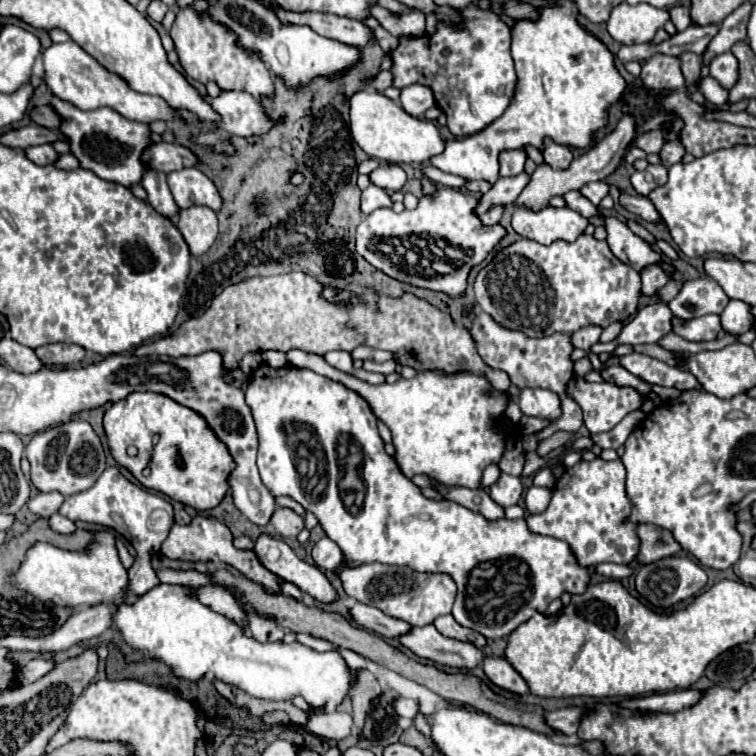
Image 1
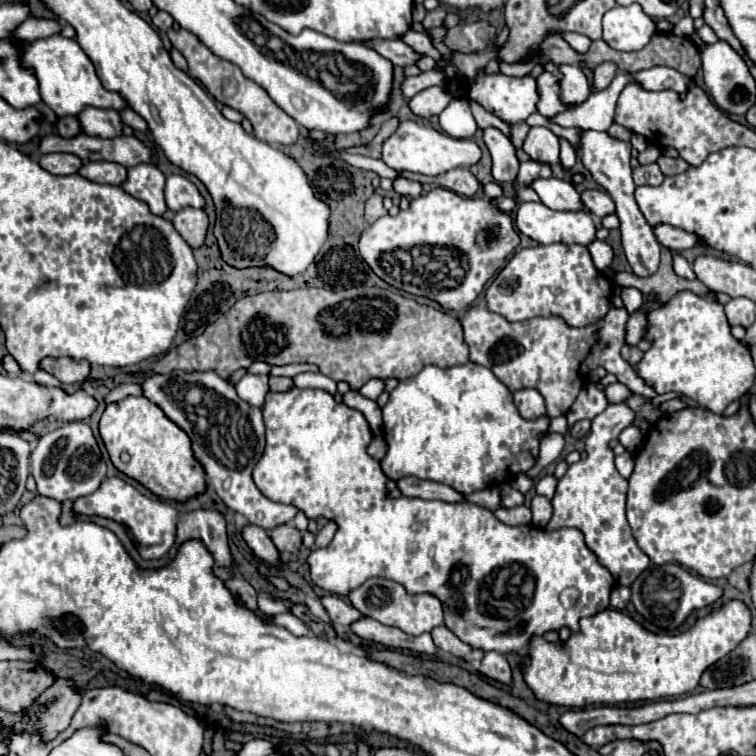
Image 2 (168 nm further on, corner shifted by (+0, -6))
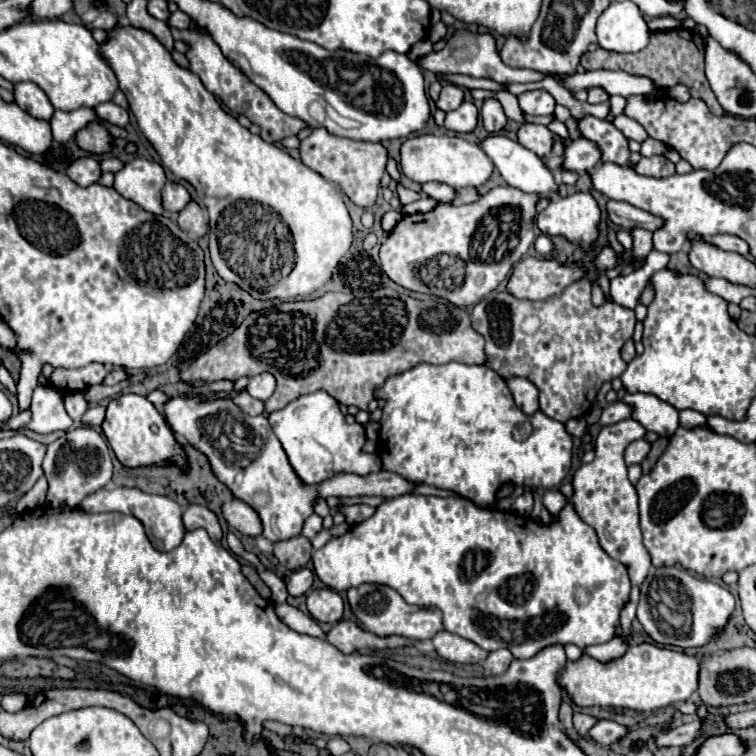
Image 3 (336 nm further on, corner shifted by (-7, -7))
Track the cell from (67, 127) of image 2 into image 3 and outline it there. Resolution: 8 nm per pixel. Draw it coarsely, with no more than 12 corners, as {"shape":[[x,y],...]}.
{"shape":[[88,123],[74,139],[80,149],[108,151],[112,137],[106,127]]}

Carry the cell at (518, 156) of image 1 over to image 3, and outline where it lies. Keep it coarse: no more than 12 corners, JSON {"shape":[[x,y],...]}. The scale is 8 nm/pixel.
{"shape":[[496,99],[484,101],[480,111],[484,129],[500,133],[508,121]]}

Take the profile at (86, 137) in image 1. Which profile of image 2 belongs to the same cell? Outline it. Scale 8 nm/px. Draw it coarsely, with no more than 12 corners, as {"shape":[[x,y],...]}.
{"shape":[[85,108],[79,116],[89,136],[121,136],[113,108]]}

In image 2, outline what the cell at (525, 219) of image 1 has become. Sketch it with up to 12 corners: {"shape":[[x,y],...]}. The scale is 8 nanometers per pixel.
{"shape":[[521,202],[515,226],[539,244],[595,238],[589,210],[557,212]]}

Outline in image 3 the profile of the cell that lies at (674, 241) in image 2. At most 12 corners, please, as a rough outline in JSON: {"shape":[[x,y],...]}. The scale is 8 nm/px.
{"shape":[[714,235],[718,249],[748,257],[748,245],[736,235]]}

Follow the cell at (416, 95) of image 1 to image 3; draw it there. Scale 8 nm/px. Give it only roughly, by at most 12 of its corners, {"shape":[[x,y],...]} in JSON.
{"shape":[[452,83],[444,85],[436,109],[444,113],[458,109],[464,91]]}

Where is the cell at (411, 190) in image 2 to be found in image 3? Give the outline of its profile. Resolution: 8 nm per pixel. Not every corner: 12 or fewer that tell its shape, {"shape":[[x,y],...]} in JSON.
{"shape":[[424,183],[422,193],[436,201],[452,201],[456,191],[444,183]]}

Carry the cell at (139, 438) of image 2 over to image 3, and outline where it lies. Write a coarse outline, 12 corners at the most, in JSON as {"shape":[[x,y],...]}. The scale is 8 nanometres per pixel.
{"shape":[[128,393],[102,429],[124,467],[180,461],[162,413]]}

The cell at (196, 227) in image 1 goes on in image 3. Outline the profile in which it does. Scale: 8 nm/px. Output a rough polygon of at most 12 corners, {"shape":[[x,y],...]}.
{"shape":[[190,201],[178,225],[192,237],[204,237],[208,217]]}

